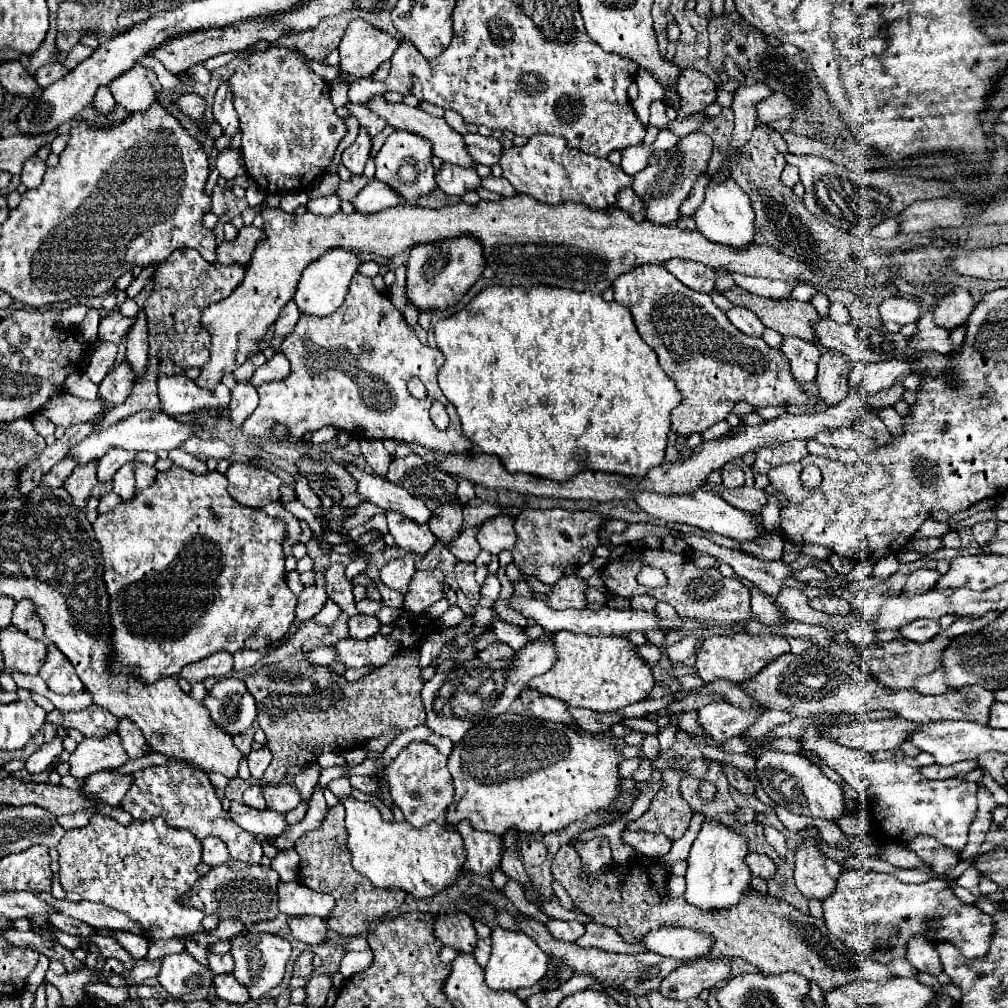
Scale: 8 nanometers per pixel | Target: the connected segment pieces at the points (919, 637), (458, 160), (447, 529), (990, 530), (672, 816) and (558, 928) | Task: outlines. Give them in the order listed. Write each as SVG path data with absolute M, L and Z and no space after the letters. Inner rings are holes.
M913 620L911 624L899 628L899 636L905 636L907 640L915 640L915 642L927 642L939 632L941 626L937 620Z
M375 96L371 98L371 102L367 102L367 106L371 112L375 112L377 116L381 116L383 120L387 120L393 128L397 130L409 130L409 132L415 132L423 138L429 138L433 142L433 152L435 156L439 156L443 162L451 162L451 164L457 164L457 166L465 166L465 168L473 168L473 158L467 154L465 150L465 142L463 142L463 136L459 132L455 132L451 126L447 126L447 122L443 118L435 118L427 112L423 112L421 108L413 108L413 106L407 106L403 102L387 102L383 96Z
M411 454L405 458L395 458L391 462L389 472L387 472L387 480L397 484L397 486L403 486L409 494L415 494L415 498L423 498L423 502L427 502L427 506L431 506L431 510L435 510L435 518L431 518L431 522L427 522L427 524L439 540L449 542L459 534L459 528L463 522L463 506L461 506L461 500L457 496L459 480L455 476L433 468L433 466L425 464L419 456L415 458Z
M977 522L971 530L973 530L973 536L975 536L975 540L983 546L983 544L987 544L993 536L995 536L995 526L997 526L997 522Z
M679 769L663 770L663 788L653 796L649 810L639 820L627 824L627 830L665 834L669 840L681 838L693 816L691 806L681 798L679 792L679 780L682 776Z
M549 920L547 922L549 932L559 940L575 942L585 934L585 926L581 922L565 922L565 920Z

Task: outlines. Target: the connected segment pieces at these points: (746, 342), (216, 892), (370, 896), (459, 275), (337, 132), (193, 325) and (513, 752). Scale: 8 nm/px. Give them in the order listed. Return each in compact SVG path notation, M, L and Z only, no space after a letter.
M661 264L639 266L619 276L613 282L613 292L615 292L615 300L625 308L629 308L641 338L655 350L665 374L677 382L677 388L683 400L671 412L671 428L679 436L703 432L715 422L725 420L733 412L737 402L747 402L755 408L795 404L797 408L805 406L807 412L815 412L819 398L809 396L803 390L801 382L795 382L791 374L791 366L787 366L787 358L783 358L783 352L779 348L771 348L763 338L747 338L747 334L743 334L741 330L735 330L735 326L727 322L725 312L713 304L709 294L689 290L673 274L669 274L665 266Z
M229 860L221 866L211 868L199 882L195 882L193 892L183 900L185 906L203 910L205 914L217 912L221 918L241 918L245 926L261 920L273 920L277 916L277 884L279 874L263 864L247 866L239 860Z
M341 804L329 808L321 826L317 830L305 832L295 842L295 850L301 858L299 878L303 880L303 884L313 890L327 892L335 898L335 910L325 920L329 930L337 932L339 936L351 938L351 936L359 936L361 932L365 932L369 928L369 924L383 918L387 912L399 908L407 894L403 894L403 890L383 890L383 888L371 886L371 882L367 882L367 878L363 878L361 874L357 874L353 870L351 856L345 846L347 834L345 834L343 818L345 818L345 810Z
M447 238L447 242L429 242L413 246L407 264L407 298L419 310L453 306L483 274L483 250L475 238Z
M271 46L263 52L253 52L229 78L233 90L235 110L241 120L241 154L247 168L247 174L257 182L257 186L269 194L301 192L321 176L333 162L335 150L345 136L347 128L343 118L335 114L335 106L329 100L329 84L323 82L303 58L289 48Z
M175 250L175 254L171 254L171 258L167 258L167 262L157 266L155 276L153 276L153 292L145 302L145 314L147 314L147 322L149 322L149 364L147 364L147 370L143 374L143 378L139 378L139 382L135 382L133 392L129 394L127 402L111 408L95 424L95 430L103 430L103 426L113 426L115 422L119 422L119 418L127 418L127 414L137 414L143 410L163 412L163 408L159 406L159 396L157 396L159 374L185 374L185 370L189 370L189 368L205 366L207 354L211 352L211 336L207 334L207 330L203 330L201 314L209 304L225 300L235 290L235 286L243 280L243 276L245 276L243 264L231 264L231 266L211 264L211 262L203 260L197 250Z
M505 712L495 718L475 724L453 748L449 756L449 772L455 784L455 804L447 808L447 822L457 824L469 820L477 830L505 834L507 828L517 828L525 834L549 834L567 828L569 824L607 810L621 794L619 766L625 760L621 750L627 742L609 732L593 734L585 730L571 730L559 722L527 718Z

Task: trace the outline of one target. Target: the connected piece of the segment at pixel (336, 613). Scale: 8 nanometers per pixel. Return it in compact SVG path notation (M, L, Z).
M327 600L325 602L325 608L319 610L319 616L317 616L317 622L321 622L321 626L331 626L337 622L337 618L341 616L341 608L333 602L333 600Z

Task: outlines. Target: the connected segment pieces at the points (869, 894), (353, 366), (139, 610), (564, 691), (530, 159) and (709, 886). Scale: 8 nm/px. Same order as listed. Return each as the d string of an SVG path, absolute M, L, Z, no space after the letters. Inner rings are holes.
M843 870L835 892L823 900L823 918L825 918L829 932L835 934L845 946L853 948L855 952L859 952L867 958L881 962L881 964L887 964L895 956L905 956L907 940L915 934L923 934L923 920L929 920L929 918L941 918L941 924L937 930L937 940L949 940L949 942L957 944L967 958L983 956L989 950L987 944L993 934L991 918L985 912L981 912L977 906L959 902L953 896L953 892L949 890L945 880L933 878L923 884L903 884L893 874L873 872L873 870Z
M359 272L353 276L353 286L349 288L349 294L343 306L337 308L333 314L323 316L323 318L307 318L307 314L301 314L293 332L283 338L281 352L287 356L287 360L291 360L291 374L285 380L265 382L257 388L259 406L243 422L243 432L247 438L267 438L269 440L267 432L275 422L285 424L293 440L303 438L305 432L309 430L313 432L313 430L319 430L331 424L331 426L337 426L339 430L345 430L357 440L391 438L391 440L417 442L421 446L437 448L443 452L471 452L473 450L473 444L461 430L461 420L457 416L455 406L443 396L443 392L437 386L437 370L445 362L443 354L419 342L415 330L405 322L403 314L393 306L393 302L389 300L385 292L379 292L373 286L369 276L363 276ZM413 376L417 376L425 384L427 398L417 400L409 394L407 382ZM433 400L439 400L447 408L451 424L445 430L439 430L429 416Z
M171 466L165 472L159 472L155 482L137 492L135 498L121 502L113 512L103 514L93 524L95 536L101 544L101 554L105 560L105 572L103 580L111 598L111 624L113 624L113 670L117 672L121 664L135 666L137 674L143 682L155 682L161 676L175 676L179 670L191 662L203 660L219 650L227 650L235 654L237 650L263 650L267 644L277 642L279 638L285 638L293 618L295 618L295 602L297 596L291 592L285 580L285 554L281 550L281 542L287 534L287 524L281 518L273 518L265 514L261 508L249 508L241 506L227 494L227 478L219 472L207 472L207 474L193 474L185 468Z
M571 632L555 634L559 660L549 672L531 680L531 688L541 694L561 698L563 702L597 712L613 712L649 696L655 680L651 668L637 654L637 646L625 636L583 636Z
M535 134L527 144L503 150L499 166L517 192L549 204L571 200L583 202L591 208L611 208L617 202L619 190L633 182L633 176L625 174L621 166L613 166L609 160L569 148L565 138L553 134Z
M705 820L689 852L689 868L685 874L685 900L707 910L729 908L737 904L751 882L751 870L747 870L745 854L749 854L747 836L731 830L719 820Z

